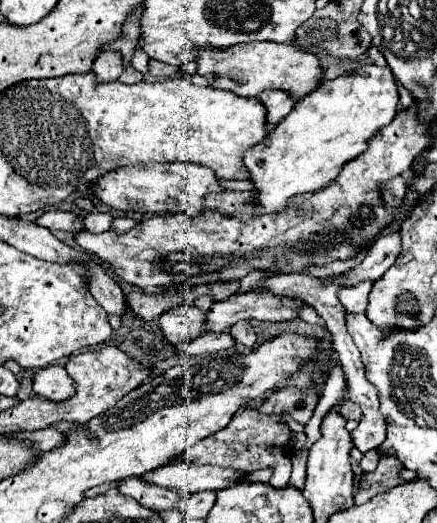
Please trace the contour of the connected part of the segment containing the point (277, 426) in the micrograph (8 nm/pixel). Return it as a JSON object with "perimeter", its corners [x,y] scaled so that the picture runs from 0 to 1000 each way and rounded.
{"perimeter":[[[558,780],[549,784],[531,803],[517,822],[503,822],[499,830],[485,830],[481,837],[467,837],[458,849],[421,864],[416,880],[449,883],[449,887],[490,887],[508,895],[531,895],[549,902],[577,902],[577,887],[618,887],[627,899],[618,910],[618,925],[627,933],[645,933],[664,918],[668,902],[668,883],[664,883],[664,822],[641,811],[645,795],[636,792],[595,792],[590,784]]]}

